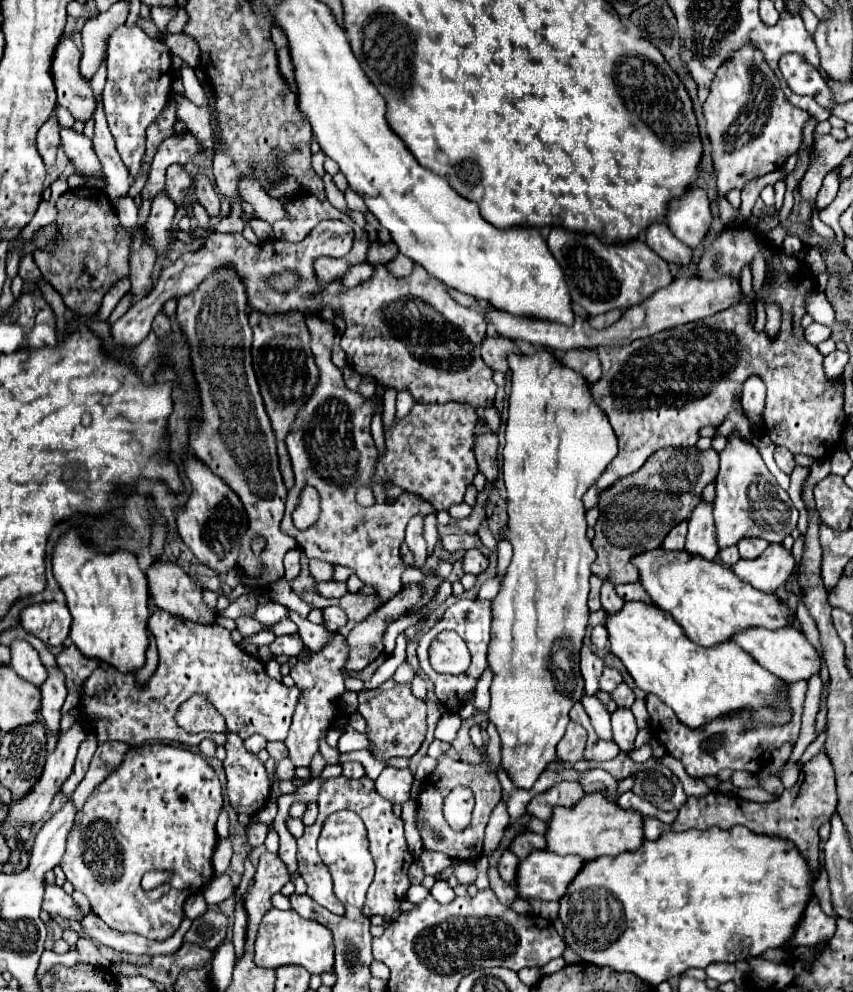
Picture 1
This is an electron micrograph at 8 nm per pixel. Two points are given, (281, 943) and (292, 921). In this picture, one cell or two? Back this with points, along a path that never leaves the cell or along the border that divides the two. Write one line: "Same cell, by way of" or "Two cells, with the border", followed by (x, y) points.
Same cell, by way of (282, 929)

